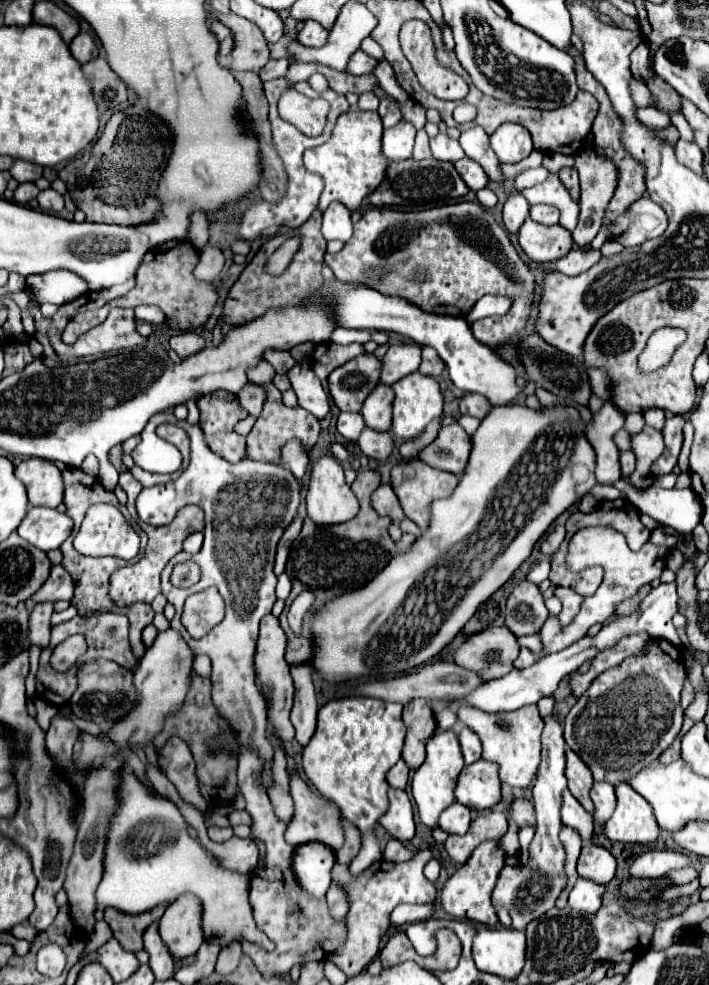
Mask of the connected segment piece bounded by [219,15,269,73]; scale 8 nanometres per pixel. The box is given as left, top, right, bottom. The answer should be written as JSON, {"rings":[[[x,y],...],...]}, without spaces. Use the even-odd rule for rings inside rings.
{"rings":[[[221,15],[219,17],[227,27],[231,27],[231,33],[235,35],[233,51],[231,51],[231,67],[235,71],[253,71],[259,73],[259,69],[269,61],[269,49],[267,41],[263,39],[259,27],[253,23],[247,23],[247,19],[239,19],[237,15]]]}

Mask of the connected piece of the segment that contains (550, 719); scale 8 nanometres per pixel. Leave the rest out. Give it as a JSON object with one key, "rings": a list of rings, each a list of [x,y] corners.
{"rings":[[[557,711],[543,717],[543,755],[539,775],[533,787],[533,805],[537,813],[537,831],[529,845],[529,861],[525,867],[505,867],[499,875],[497,887],[493,891],[493,905],[505,905],[511,913],[513,927],[523,931],[531,919],[539,919],[545,911],[549,911],[559,893],[563,891],[567,877],[563,875],[563,845],[559,841],[561,829],[561,793],[567,787],[565,777],[565,739],[563,739],[563,723],[559,723]]]}

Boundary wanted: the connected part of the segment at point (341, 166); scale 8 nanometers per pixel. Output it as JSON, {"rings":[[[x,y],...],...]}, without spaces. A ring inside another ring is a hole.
{"rings":[[[347,111],[345,115],[339,115],[327,143],[305,151],[305,169],[321,175],[325,181],[325,189],[317,205],[321,211],[325,211],[333,201],[339,201],[347,209],[355,211],[359,209],[361,201],[371,191],[375,191],[375,187],[379,187],[379,183],[383,181],[383,171],[387,167],[381,155],[381,133],[383,125],[377,111]]]}

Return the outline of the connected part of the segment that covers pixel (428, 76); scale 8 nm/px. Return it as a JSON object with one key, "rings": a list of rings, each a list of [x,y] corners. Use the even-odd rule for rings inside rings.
{"rings":[[[401,45],[401,47],[425,91],[443,101],[465,99],[469,91],[465,79],[437,61],[435,45]]]}

